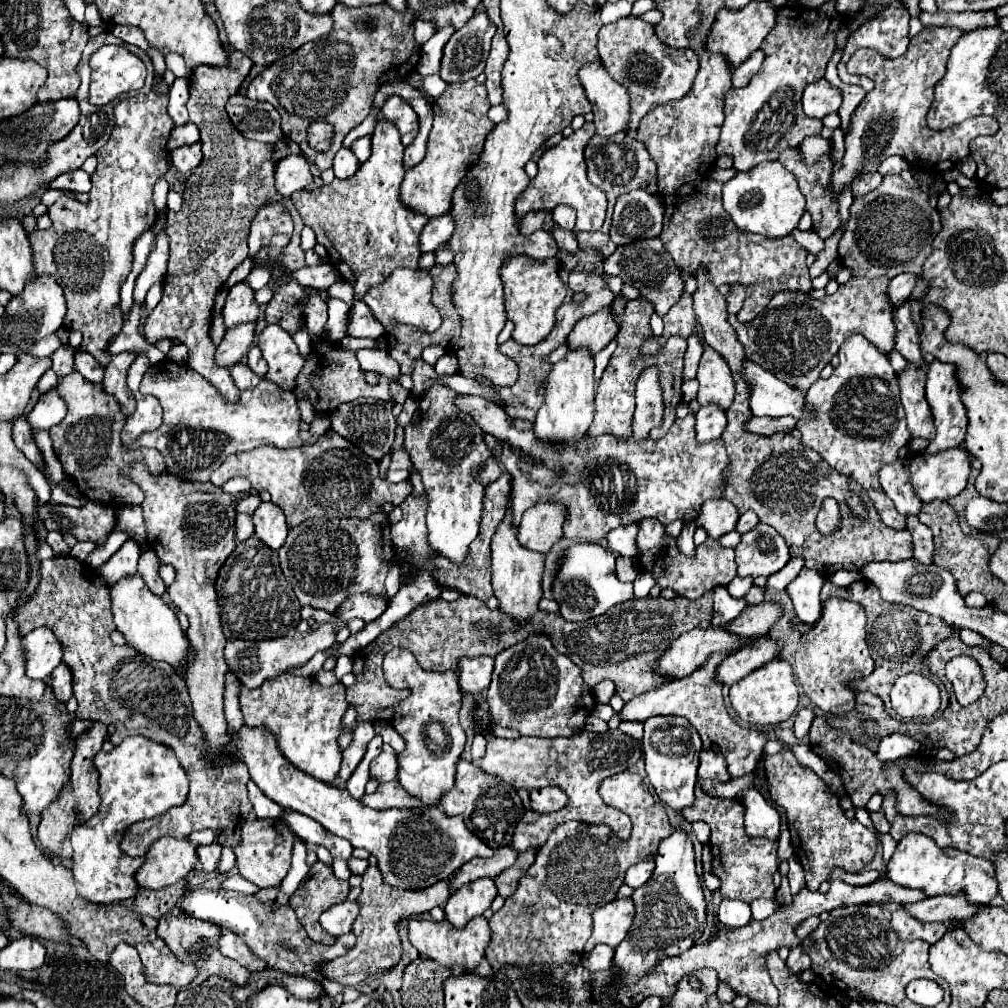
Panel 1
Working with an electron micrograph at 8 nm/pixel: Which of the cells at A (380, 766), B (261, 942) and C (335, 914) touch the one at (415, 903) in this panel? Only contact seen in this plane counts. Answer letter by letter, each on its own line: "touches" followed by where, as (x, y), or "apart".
A: apart
B: touches (343, 953)
C: touches (357, 915)

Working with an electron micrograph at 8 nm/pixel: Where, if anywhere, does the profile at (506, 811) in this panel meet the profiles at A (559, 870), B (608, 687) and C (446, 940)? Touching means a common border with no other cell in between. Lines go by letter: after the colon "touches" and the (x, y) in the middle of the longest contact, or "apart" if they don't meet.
A: apart
B: apart
C: apart

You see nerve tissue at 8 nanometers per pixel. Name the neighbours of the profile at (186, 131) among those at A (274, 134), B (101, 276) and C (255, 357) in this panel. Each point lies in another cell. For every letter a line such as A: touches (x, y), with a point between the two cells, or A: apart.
A: apart
B: touches (164, 148)
C: apart

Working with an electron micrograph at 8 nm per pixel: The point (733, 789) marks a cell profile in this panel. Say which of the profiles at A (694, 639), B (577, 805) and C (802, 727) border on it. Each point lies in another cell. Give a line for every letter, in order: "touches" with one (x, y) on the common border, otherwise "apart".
A: apart
B: apart
C: apart

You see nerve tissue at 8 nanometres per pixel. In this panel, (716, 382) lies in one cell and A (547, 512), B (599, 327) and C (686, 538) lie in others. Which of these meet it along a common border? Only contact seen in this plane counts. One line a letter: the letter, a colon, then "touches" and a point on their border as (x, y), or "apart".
A: apart
B: apart
C: apart

